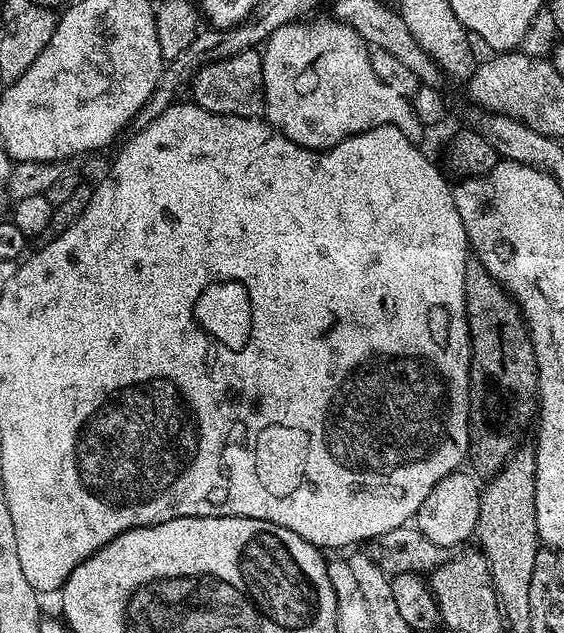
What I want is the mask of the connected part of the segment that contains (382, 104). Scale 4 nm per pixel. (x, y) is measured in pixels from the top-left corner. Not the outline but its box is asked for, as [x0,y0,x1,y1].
[262,18,426,151]

